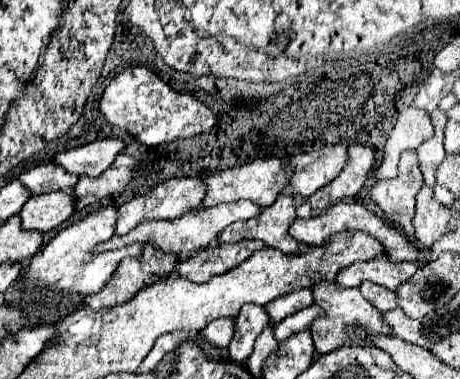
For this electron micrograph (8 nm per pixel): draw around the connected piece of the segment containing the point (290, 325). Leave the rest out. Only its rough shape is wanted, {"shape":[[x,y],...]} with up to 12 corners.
{"shape":[[317,306],[299,310],[275,326],[275,338],[307,330],[321,314]]}

